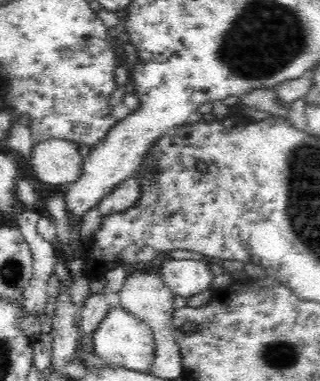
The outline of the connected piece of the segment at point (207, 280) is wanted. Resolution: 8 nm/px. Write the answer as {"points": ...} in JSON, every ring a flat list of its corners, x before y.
{"points":[[171,258,163,261,159,274,175,296,190,298,204,290,213,290,214,275,206,261]]}

